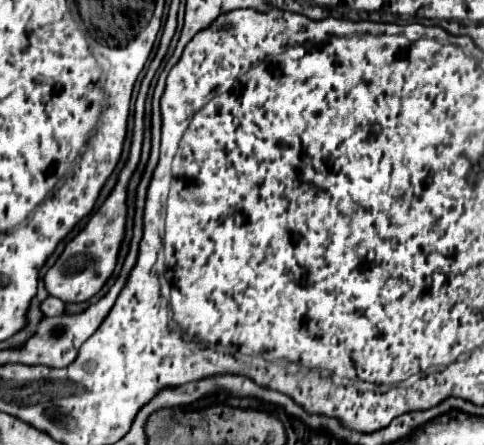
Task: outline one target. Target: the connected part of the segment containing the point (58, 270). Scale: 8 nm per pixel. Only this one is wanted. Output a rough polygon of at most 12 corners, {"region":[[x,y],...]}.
{"region":[[136,107],[130,157],[114,191],[44,277],[46,317],[84,303],[112,277],[126,191],[144,141]]}

